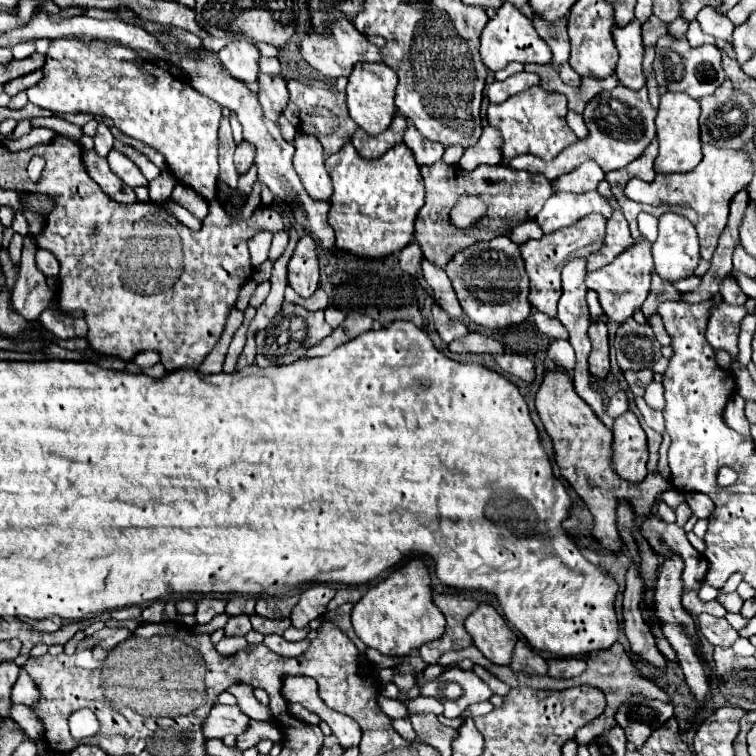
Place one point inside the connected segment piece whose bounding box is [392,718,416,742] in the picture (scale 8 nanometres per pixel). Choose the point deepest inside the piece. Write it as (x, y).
(402, 727)

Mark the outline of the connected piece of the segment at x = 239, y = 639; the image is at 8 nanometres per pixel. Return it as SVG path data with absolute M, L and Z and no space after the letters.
M224 636L216 645L216 650L224 656L232 656L246 646L248 646L248 642L244 636Z

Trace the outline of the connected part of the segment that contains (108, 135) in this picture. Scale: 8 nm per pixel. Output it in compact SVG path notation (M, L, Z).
M98 122L98 130L96 130L96 136L94 136L94 150L96 150L102 158L106 158L108 152L112 150L112 142L114 142L112 132L110 132L102 122Z

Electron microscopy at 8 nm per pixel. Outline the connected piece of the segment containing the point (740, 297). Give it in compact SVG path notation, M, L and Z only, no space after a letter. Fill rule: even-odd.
M726 274L722 284L720 284L720 294L724 298L724 302L728 304L744 304L748 300L748 296L742 292L742 288L738 286L738 282L734 280L732 274Z

